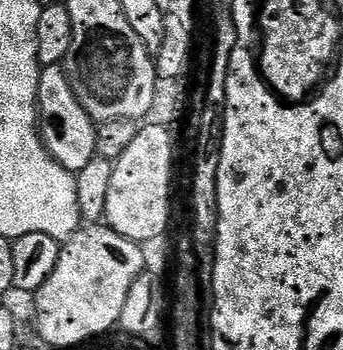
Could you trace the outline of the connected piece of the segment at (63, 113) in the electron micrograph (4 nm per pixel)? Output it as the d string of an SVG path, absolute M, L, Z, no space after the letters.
M54 64L43 68L39 73L37 86L39 99L39 137L43 140L45 150L65 170L77 174L93 162L97 154L97 121L81 106L77 94L67 77L63 64Z

